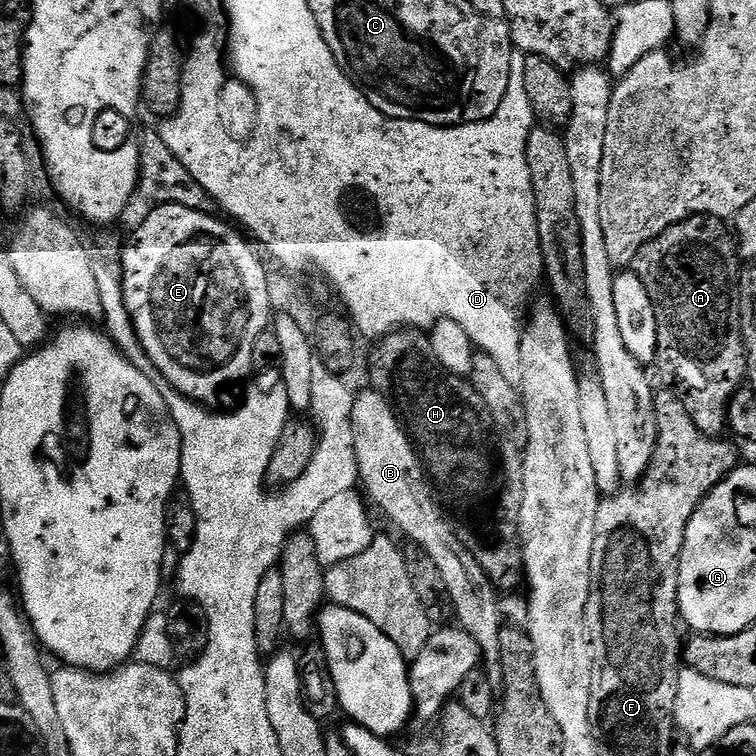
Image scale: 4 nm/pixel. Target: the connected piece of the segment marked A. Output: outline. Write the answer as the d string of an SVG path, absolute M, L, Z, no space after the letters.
M719 216L686 218L658 234L658 238L646 242L646 246L636 251L630 265L631 271L646 286L646 294L650 294L656 319L656 346L662 356L664 352L664 364L678 379L684 380L685 386L689 388L686 407L698 430L714 437L719 437L725 431L728 399L745 383L748 371L744 344L740 340L740 330L734 319L734 296L730 291L734 280L732 263L737 263L738 245L729 225L727 228L724 224L727 223Z

